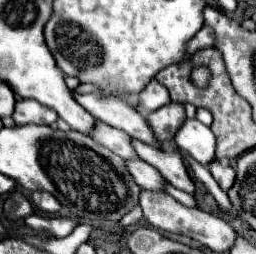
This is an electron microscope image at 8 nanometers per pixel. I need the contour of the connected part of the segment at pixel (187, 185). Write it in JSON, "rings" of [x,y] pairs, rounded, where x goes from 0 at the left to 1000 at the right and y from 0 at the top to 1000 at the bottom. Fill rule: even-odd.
{"rings":[[[512,547],[512,563],[520,563],[520,587],[535,594],[535,610],[559,634],[574,634],[582,650],[598,650],[629,681],[629,697],[645,713],[660,713],[668,728],[684,728],[691,744],[715,744],[730,760],[762,752],[762,728],[730,697],[730,665],[723,665],[715,626],[707,626],[707,610],[691,594],[676,594],[676,587],[637,594],[637,587],[613,587],[598,571],[566,571],[566,563],[535,555],[535,547]]]}

